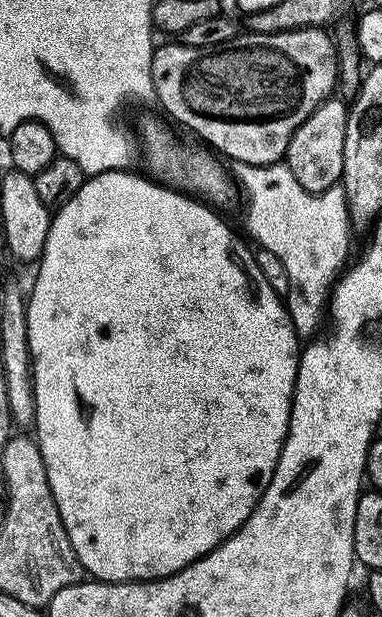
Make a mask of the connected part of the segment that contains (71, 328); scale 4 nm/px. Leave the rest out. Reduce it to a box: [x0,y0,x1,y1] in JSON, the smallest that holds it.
[27,170,302,582]

